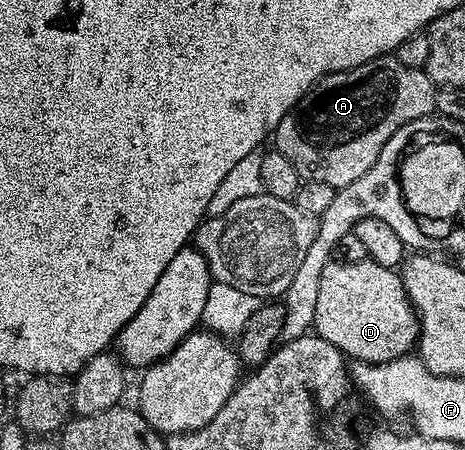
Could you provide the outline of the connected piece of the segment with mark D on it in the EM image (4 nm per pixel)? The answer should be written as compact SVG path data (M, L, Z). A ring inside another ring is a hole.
M370 259L350 264L330 262L323 266L323 274L319 278L319 299L315 301L313 328L316 335L331 342L331 346L335 346L350 361L361 360L357 362L362 365L386 364L401 356L408 356L419 340L417 312L409 301L400 275L394 269L379 266L379 262Z

